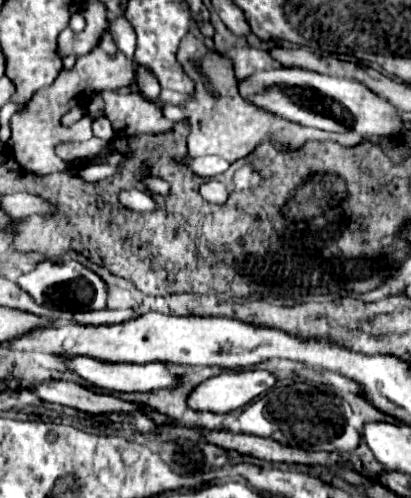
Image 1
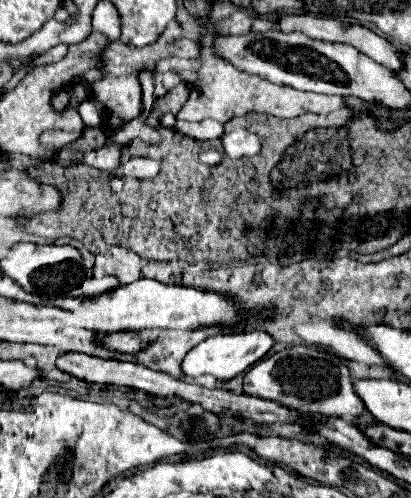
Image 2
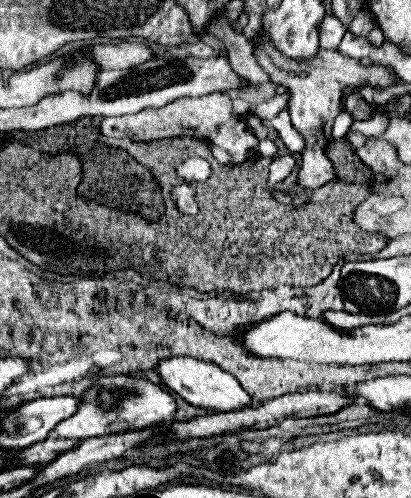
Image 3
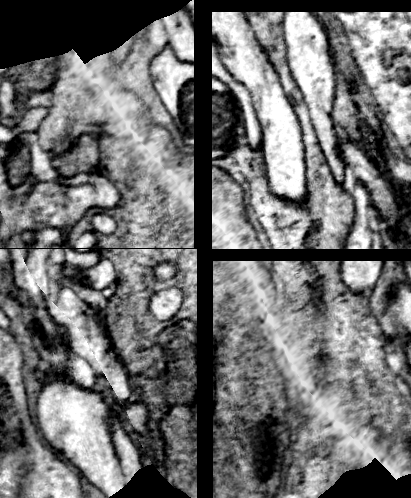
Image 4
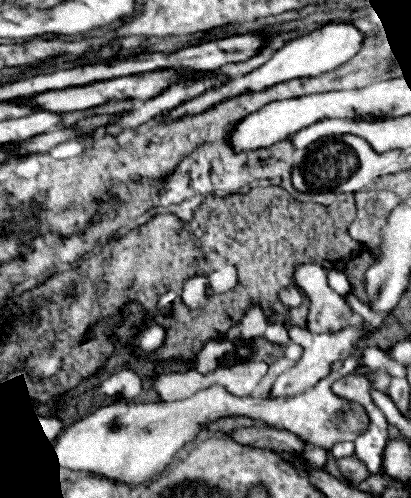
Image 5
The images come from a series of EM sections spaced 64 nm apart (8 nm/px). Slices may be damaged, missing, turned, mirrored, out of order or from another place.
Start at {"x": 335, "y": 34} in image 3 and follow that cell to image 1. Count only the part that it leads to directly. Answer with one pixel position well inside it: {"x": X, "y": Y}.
{"x": 124, "y": 37}

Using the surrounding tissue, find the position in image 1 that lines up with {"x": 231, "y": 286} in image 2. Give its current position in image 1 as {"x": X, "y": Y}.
{"x": 232, "y": 324}

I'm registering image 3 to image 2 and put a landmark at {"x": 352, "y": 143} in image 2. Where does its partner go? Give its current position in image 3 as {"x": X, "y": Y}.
{"x": 82, "y": 163}

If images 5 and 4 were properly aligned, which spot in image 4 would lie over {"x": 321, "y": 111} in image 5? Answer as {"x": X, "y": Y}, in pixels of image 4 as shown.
{"x": 263, "y": 90}

